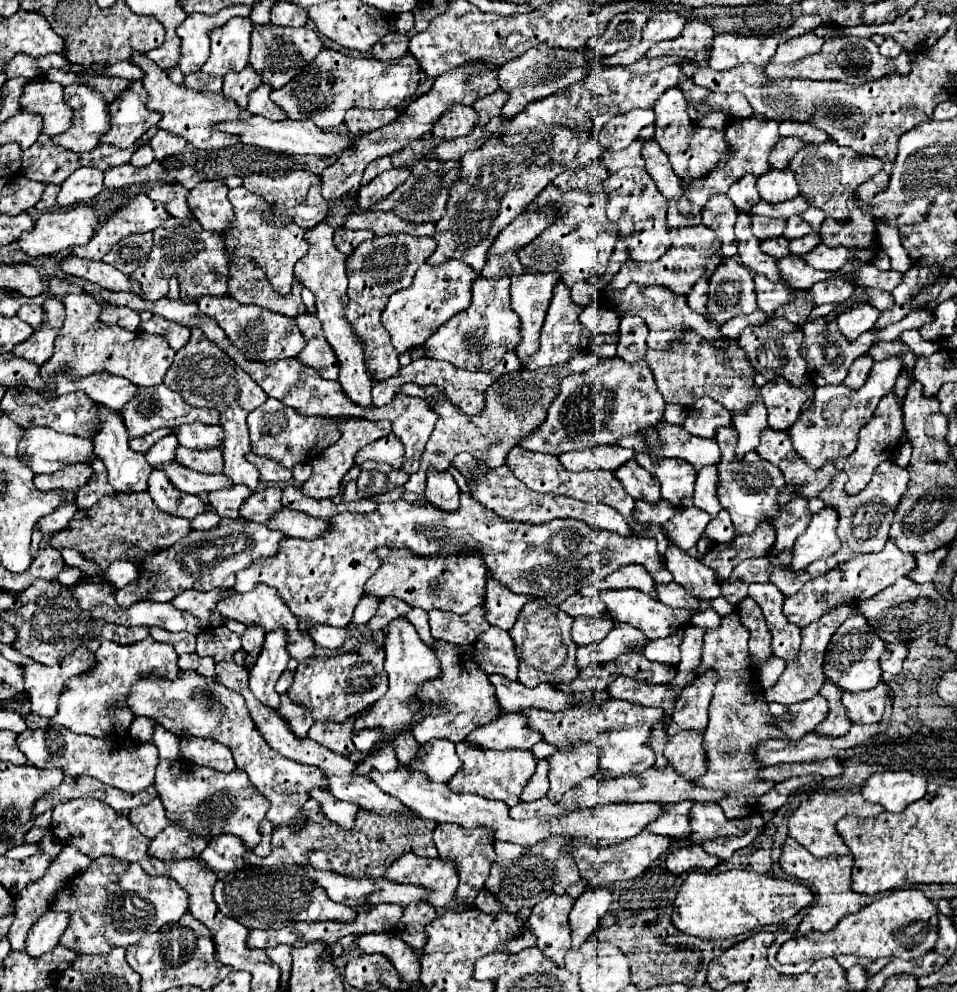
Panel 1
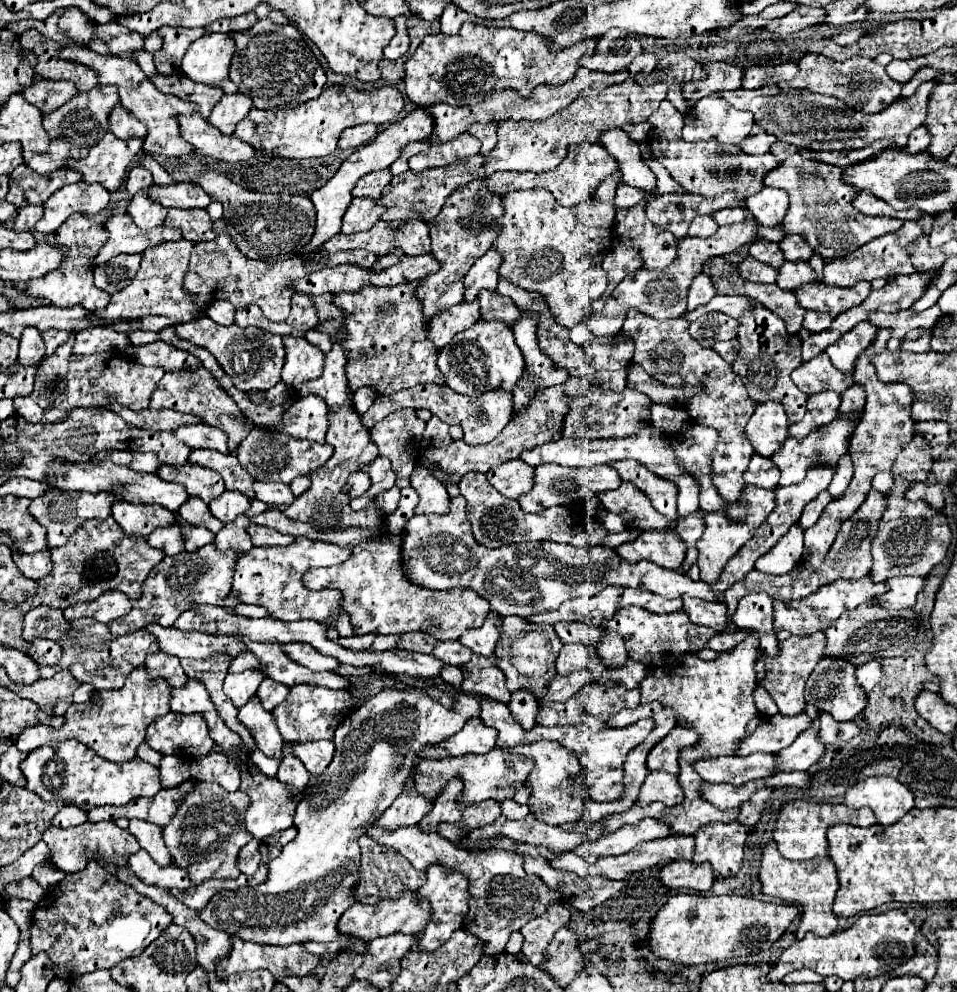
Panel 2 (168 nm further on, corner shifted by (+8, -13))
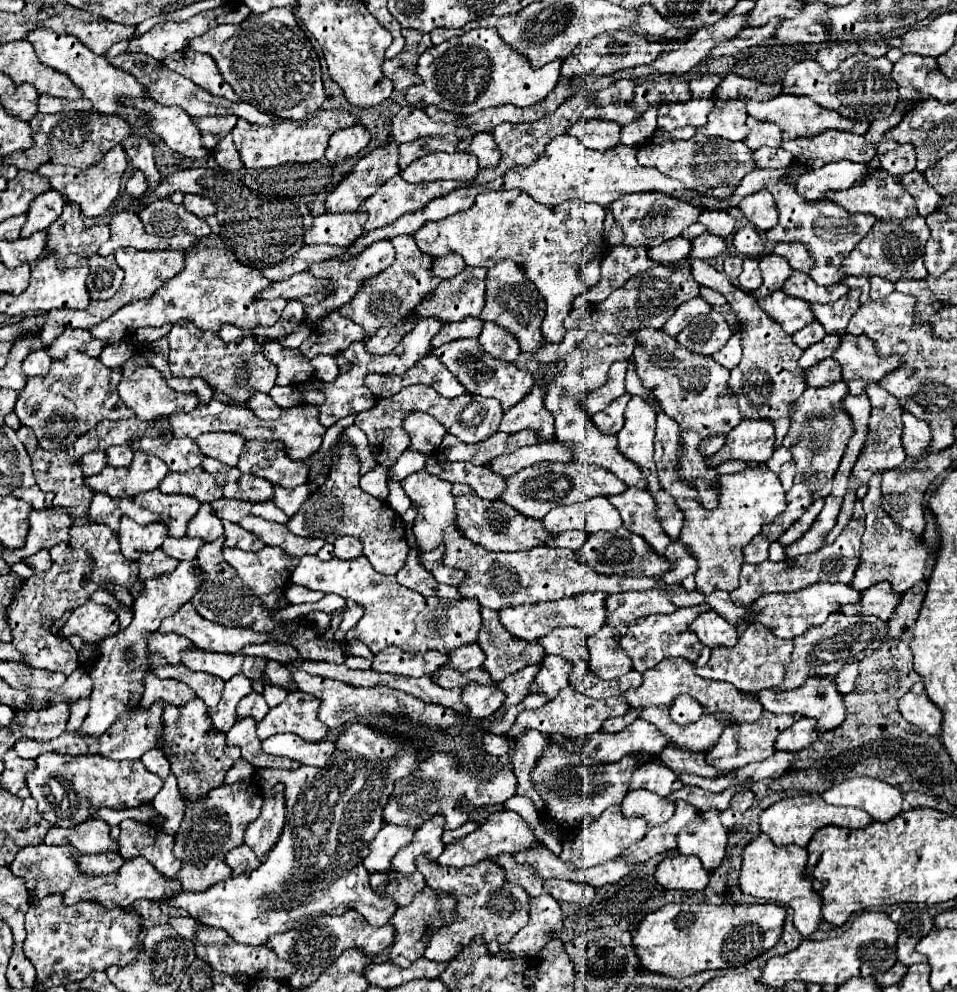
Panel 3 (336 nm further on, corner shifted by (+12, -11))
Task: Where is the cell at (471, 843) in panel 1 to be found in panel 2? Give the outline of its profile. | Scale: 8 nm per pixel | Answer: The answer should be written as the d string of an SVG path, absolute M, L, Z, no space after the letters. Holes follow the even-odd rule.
M431 865L427 869L427 883L417 891L417 901L427 901L431 907L431 919L427 923L427 927L423 929L423 933L419 935L417 941L417 949L421 951L433 951L439 945L443 945L453 931L463 927L463 919L467 915L467 879L455 871L449 871L441 865Z

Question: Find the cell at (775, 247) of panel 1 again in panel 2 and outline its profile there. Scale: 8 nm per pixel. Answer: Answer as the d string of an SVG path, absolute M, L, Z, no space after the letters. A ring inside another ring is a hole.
M745 257L743 263L739 265L739 275L743 281L751 281L751 283L775 283L777 269L765 265L753 257Z

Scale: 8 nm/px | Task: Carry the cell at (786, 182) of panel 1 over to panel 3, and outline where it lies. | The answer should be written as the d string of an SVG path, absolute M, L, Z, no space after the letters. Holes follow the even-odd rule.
M757 191L757 193L747 195L739 203L739 209L761 231L767 231L773 225L777 225L779 211L777 211L777 203L769 191Z

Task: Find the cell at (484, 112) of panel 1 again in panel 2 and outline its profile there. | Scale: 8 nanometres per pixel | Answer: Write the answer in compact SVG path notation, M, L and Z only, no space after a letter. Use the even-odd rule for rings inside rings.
M475 123L475 125L471 125L469 133L481 141L481 155L487 155L497 145L497 127L493 123L489 123L489 125Z

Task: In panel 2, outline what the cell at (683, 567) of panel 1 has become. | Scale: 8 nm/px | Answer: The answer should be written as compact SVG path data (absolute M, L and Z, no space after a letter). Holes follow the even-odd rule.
M683 597L683 605L691 623L695 625L711 627L717 633L723 633L729 625L725 603L709 603L709 601L695 599L695 597Z

